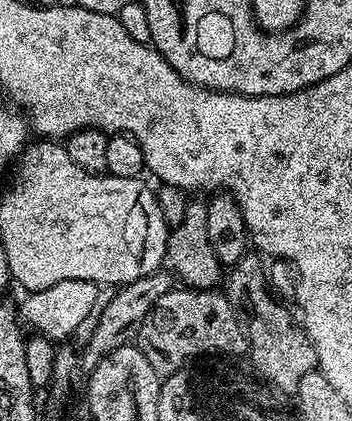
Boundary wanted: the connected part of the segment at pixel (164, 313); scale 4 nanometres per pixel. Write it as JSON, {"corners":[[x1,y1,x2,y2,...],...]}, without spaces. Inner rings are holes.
{"corners":[[184,285,163,293,163,297,155,301,151,313,147,313,137,329,135,343,140,347,143,357,151,361,151,369,155,369,162,377,174,375,180,367,198,357,244,356,247,351,244,326,233,306,229,304,229,298,217,289,190,289]]}

